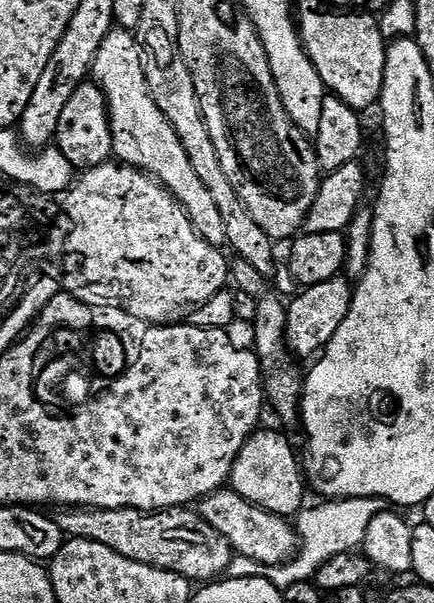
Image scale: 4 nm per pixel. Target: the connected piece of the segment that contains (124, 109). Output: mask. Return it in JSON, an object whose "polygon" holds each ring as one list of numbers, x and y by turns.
{"polygon":[[118,28,103,39,101,50,94,60,91,77,100,85,109,102,109,126,113,136,113,157,120,164,130,165,156,177,166,192,169,192,187,211,191,223,197,228,197,234,207,243,221,247,226,244,227,226,223,224,223,215,219,215,219,206,212,198,207,187,199,179,187,151,175,135,175,127,167,123,163,111,147,87,147,75,143,67,141,44,130,30]]}

